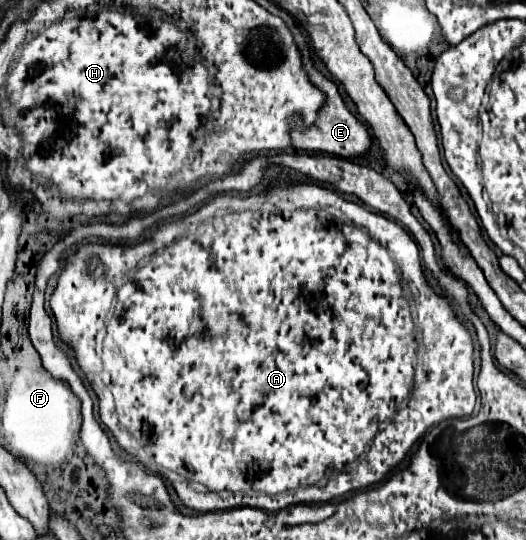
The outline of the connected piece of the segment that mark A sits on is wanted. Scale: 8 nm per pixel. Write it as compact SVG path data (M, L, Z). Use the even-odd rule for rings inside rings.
M286 176L274 178L274 184L260 194L214 196L198 212L186 218L162 222L157 230L141 241L82 244L66 260L66 266L60 272L58 284L50 296L50 308L56 318L58 336L74 350L80 370L86 374L90 386L98 394L100 418L112 430L118 446L132 454L152 474L166 478L174 486L182 504L196 512L218 512L238 506L278 512L302 502L330 502L352 490L368 488L382 482L406 458L406 454L428 428L440 424L446 418L470 416L476 402L472 384L474 344L470 332L456 318L446 296L438 294L430 286L420 264L418 246L408 232L394 220L344 200L330 188L304 182L300 184ZM412 296L416 304L416 326L410 312L409 300ZM104 330L106 336L100 338L100 348L97 348L96 334ZM418 338L426 346L426 352L422 354L428 380L414 386ZM380 432L384 434L384 440L376 440Z

